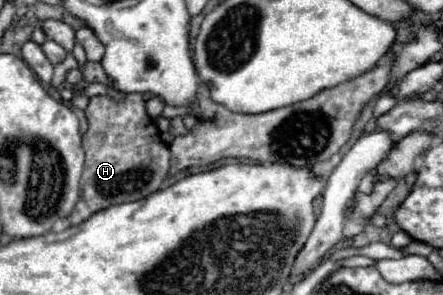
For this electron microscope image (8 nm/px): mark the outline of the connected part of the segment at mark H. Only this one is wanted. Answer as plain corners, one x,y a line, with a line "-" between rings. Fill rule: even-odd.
129,93
125,101
117,103
109,97
91,97
91,103
85,109
89,129
83,135
83,149
85,149
85,171
81,177
81,199
77,201
69,221
71,225
79,225
89,219
93,213
107,209
111,205
127,203
143,199
165,185
169,173
169,145
159,137
159,129
153,119
147,115
145,99
141,93

